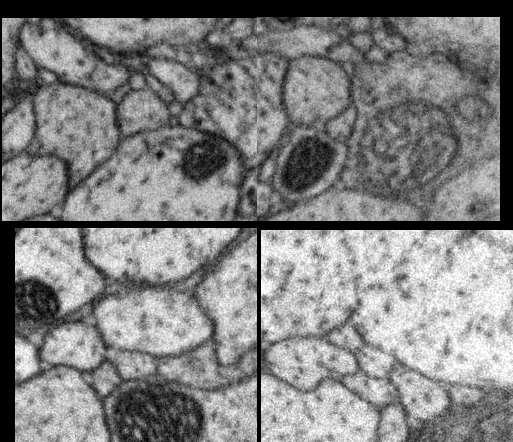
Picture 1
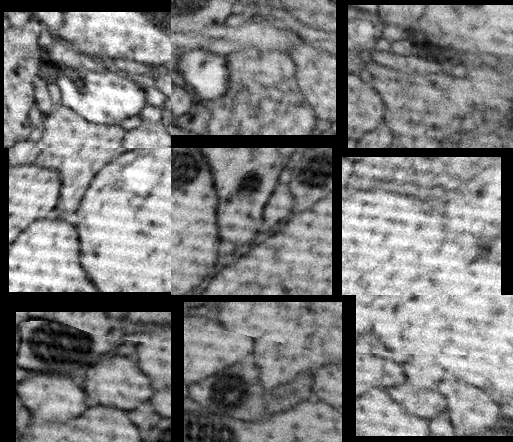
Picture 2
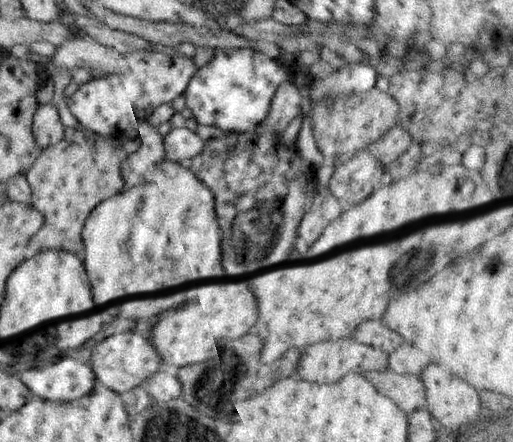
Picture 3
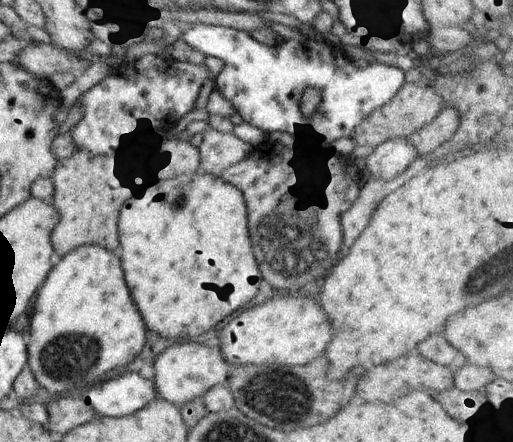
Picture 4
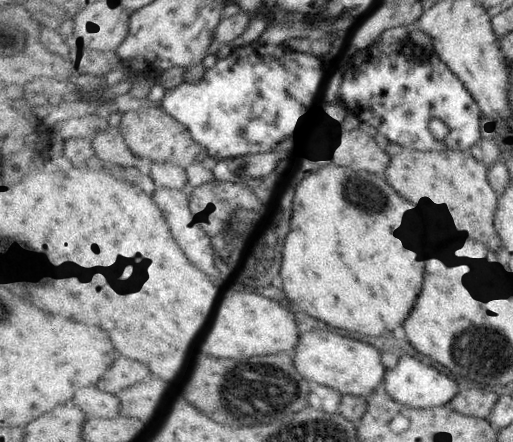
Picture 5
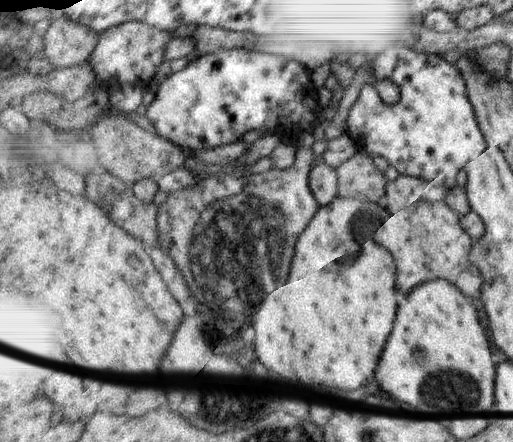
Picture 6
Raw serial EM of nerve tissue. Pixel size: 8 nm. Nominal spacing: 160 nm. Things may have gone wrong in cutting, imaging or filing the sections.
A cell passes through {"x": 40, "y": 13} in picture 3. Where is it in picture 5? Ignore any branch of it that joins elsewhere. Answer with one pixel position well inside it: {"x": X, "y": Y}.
{"x": 461, "y": 35}

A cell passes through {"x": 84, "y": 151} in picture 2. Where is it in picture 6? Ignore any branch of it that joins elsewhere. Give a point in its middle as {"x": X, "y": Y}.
{"x": 425, "y": 241}

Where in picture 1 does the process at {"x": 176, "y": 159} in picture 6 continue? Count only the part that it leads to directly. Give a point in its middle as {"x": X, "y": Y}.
{"x": 315, "y": 89}

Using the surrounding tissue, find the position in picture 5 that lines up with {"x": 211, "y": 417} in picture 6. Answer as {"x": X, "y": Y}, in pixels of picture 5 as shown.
{"x": 223, "y": 416}

